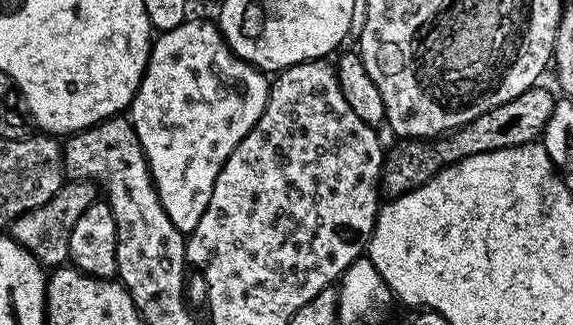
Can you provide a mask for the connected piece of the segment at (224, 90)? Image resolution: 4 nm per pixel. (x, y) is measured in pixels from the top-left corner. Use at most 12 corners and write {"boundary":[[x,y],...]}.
{"boundary":[[214,23],[154,37],[129,119],[179,232],[268,77]]}

